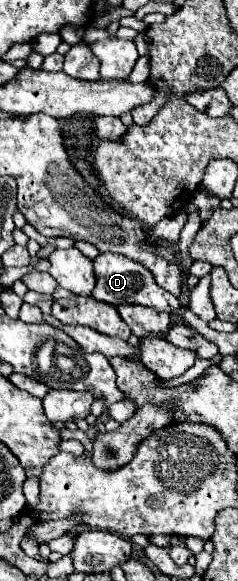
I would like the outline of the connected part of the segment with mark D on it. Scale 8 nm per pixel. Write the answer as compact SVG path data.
M98 254L94 258L94 272L96 272L96 286L92 290L92 298L98 302L106 302L106 304L142 304L142 306L150 306L162 312L170 312L170 314L178 314L180 316L180 308L182 304L178 302L178 298L170 296L170 292L166 292L164 288L160 288L154 282L154 276L138 262L126 260L120 254Z

